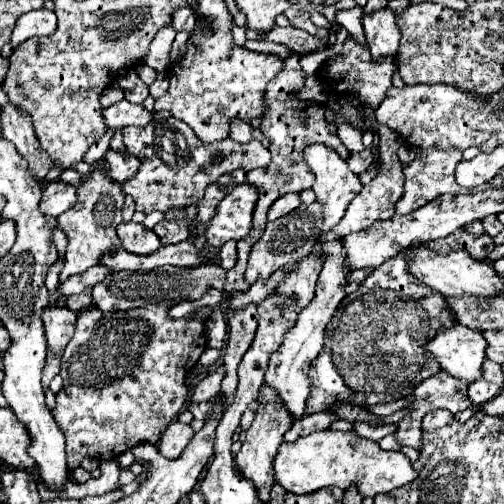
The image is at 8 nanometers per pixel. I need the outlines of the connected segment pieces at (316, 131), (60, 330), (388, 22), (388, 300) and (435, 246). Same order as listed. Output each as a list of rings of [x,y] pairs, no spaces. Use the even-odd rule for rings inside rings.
[[[290,52],[288,58],[284,58],[284,70],[274,76],[274,80],[270,80],[270,84],[266,86],[264,92],[264,114],[262,114],[262,124],[260,130],[262,134],[268,136],[270,140],[270,154],[272,154],[272,162],[262,168],[262,170],[252,170],[248,172],[248,182],[256,186],[260,198],[256,202],[256,210],[254,210],[254,228],[250,232],[250,236],[242,238],[238,242],[238,262],[236,266],[226,274],[226,284],[224,284],[224,292],[230,296],[234,292],[246,292],[246,288],[250,288],[244,280],[244,270],[246,270],[246,260],[248,260],[248,252],[254,246],[254,242],[258,240],[258,236],[262,236],[264,228],[266,228],[266,214],[270,210],[270,204],[274,204],[274,200],[278,200],[280,196],[288,194],[288,192],[302,192],[312,188],[314,182],[314,172],[310,172],[302,152],[306,146],[310,144],[326,144],[332,146],[334,150],[338,150],[338,154],[346,160],[350,156],[348,148],[340,142],[338,134],[336,134],[336,126],[328,124],[324,120],[324,106],[316,104],[316,102],[308,102],[308,100],[300,100],[296,98],[296,92],[302,90],[304,86],[304,72],[302,66],[298,64],[298,54]]]
[[[44,308],[42,322],[48,342],[48,356],[42,372],[42,388],[48,390],[52,378],[60,372],[60,358],[74,334],[76,314],[70,308]]]
[[[388,8],[364,14],[362,18],[366,42],[370,44],[370,54],[374,60],[382,56],[396,56],[400,44],[400,32],[396,26],[396,16]]]
[[[404,252],[386,260],[382,268],[376,268],[360,286],[360,292],[352,292],[342,300],[336,314],[332,316],[326,336],[324,348],[318,358],[310,366],[310,396],[306,398],[306,414],[322,412],[334,408],[334,404],[386,404],[392,400],[400,400],[426,378],[440,372],[438,362],[428,354],[422,346],[430,342],[436,332],[444,326],[450,328],[454,324],[454,312],[448,308],[442,294],[434,292],[426,284],[418,282],[408,270],[408,258]]]
[[[476,220],[474,224],[466,224],[445,238],[430,241],[428,246],[438,254],[446,254],[450,250],[460,248],[472,254],[472,258],[484,260],[486,254],[494,248],[494,240],[484,232],[482,222]]]

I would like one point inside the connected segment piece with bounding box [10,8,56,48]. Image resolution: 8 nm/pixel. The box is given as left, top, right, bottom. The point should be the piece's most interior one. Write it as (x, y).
(41, 22)

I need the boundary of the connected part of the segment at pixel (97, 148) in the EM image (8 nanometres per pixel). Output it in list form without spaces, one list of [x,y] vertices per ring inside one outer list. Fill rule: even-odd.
[[[108,128],[106,130],[106,134],[86,152],[86,156],[84,156],[84,162],[88,162],[88,164],[96,164],[96,162],[100,162],[102,160],[102,156],[108,152],[108,148],[110,148],[110,138],[114,136],[114,130],[112,128]]]

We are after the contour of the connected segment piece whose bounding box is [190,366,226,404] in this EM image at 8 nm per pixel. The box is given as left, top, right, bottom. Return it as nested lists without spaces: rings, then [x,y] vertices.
[[[222,366],[214,368],[212,372],[208,372],[202,380],[198,380],[196,388],[192,390],[190,400],[194,404],[198,404],[198,402],[212,402],[218,396],[218,392],[220,392],[222,376],[226,376],[226,368],[222,368]]]

